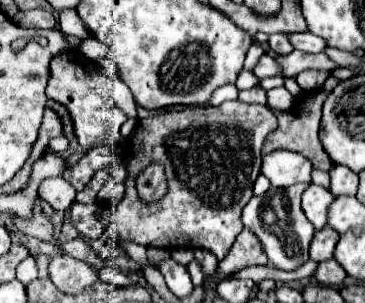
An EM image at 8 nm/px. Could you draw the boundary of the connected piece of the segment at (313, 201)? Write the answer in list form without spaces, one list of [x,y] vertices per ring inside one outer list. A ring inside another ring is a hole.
[[[311,184],[303,192],[301,206],[303,206],[303,212],[309,218],[309,222],[315,226],[315,230],[321,230],[327,224],[327,208],[333,200],[335,200],[335,196],[323,186]]]

